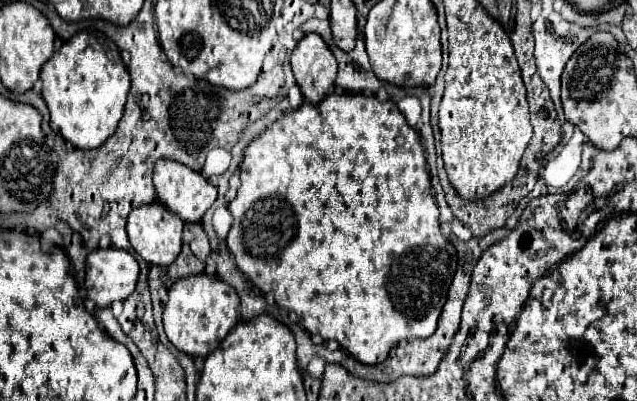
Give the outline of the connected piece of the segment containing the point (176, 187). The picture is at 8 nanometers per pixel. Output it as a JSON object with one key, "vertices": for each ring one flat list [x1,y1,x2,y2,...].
{"vertices":[[159,159,155,163,155,175,153,175,153,183,157,189,157,197,159,201,169,207,175,215,179,215,183,221,193,221,199,223,201,217,207,213,207,209,215,203,217,199,217,189,199,173,199,171,191,171,181,163,175,163,171,159]]}

